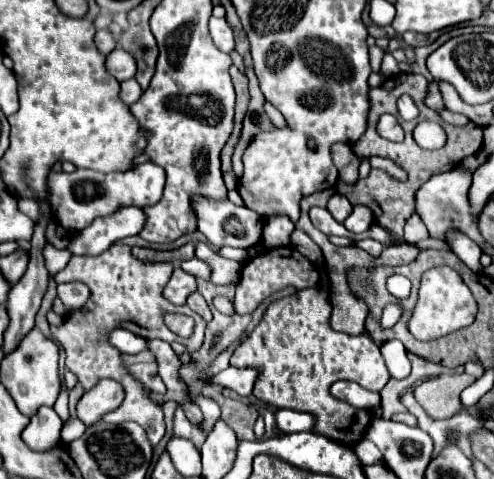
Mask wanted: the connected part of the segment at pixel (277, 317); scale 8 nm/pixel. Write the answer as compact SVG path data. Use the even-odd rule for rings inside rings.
M308 287L272 301L258 327L235 349L230 365L260 369L260 379L252 391L256 399L314 415L312 433L350 447L350 443L356 445L362 441L370 423L362 423L360 419L370 417L372 421L372 413L334 399L328 387L338 379L348 379L368 391L382 391L382 387L390 381L390 373L374 341L366 335L352 337L338 333L328 325L330 311L330 295L320 287Z

